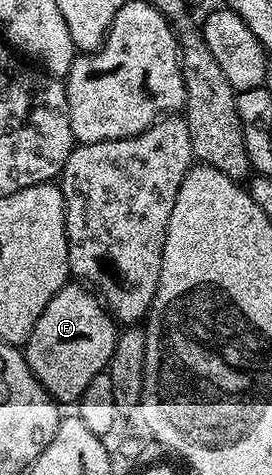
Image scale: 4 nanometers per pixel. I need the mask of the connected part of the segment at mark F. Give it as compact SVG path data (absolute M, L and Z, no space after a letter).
M70 281L47 301L23 354L35 378L58 404L76 404L88 392L93 378L108 368L118 334L118 324L100 298L88 286Z

